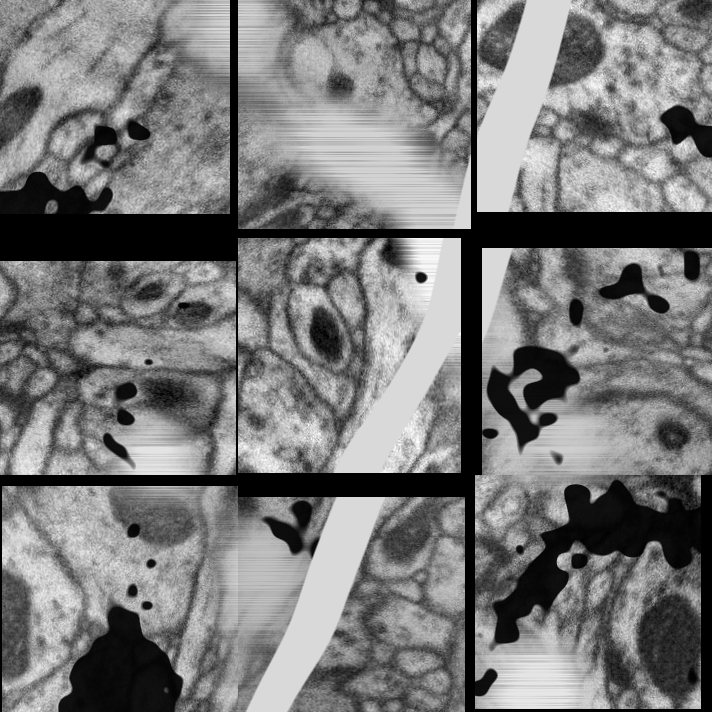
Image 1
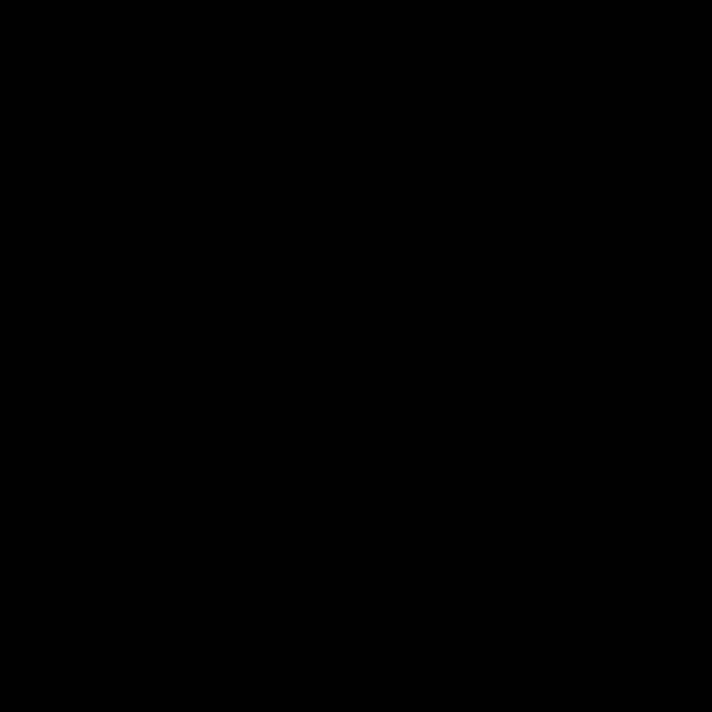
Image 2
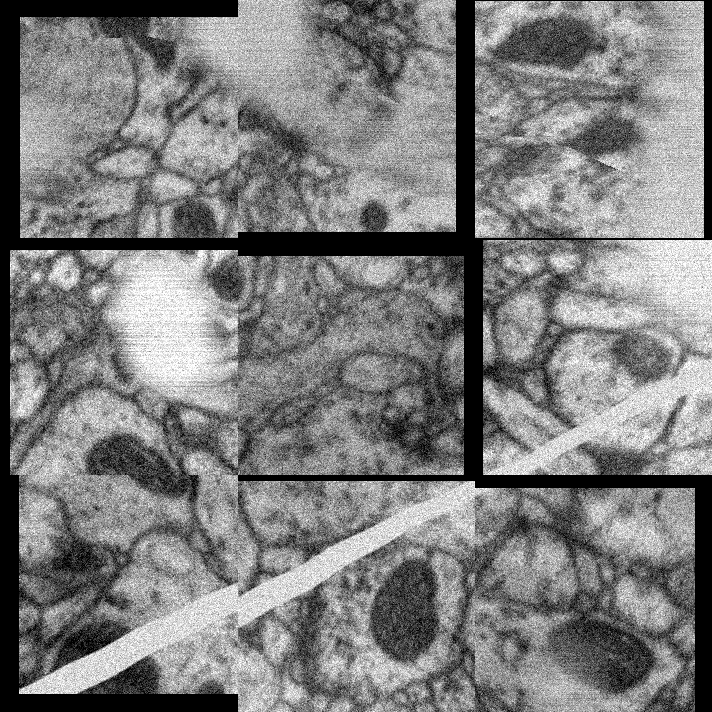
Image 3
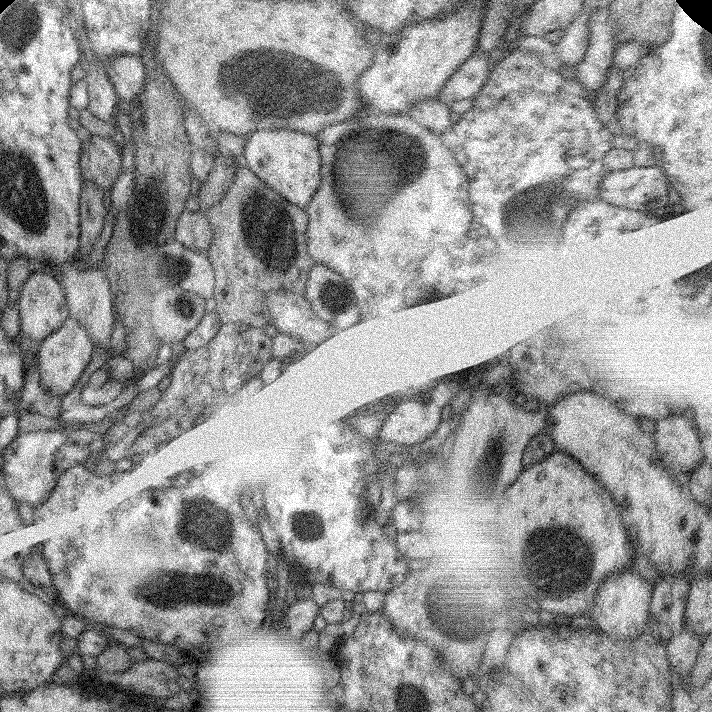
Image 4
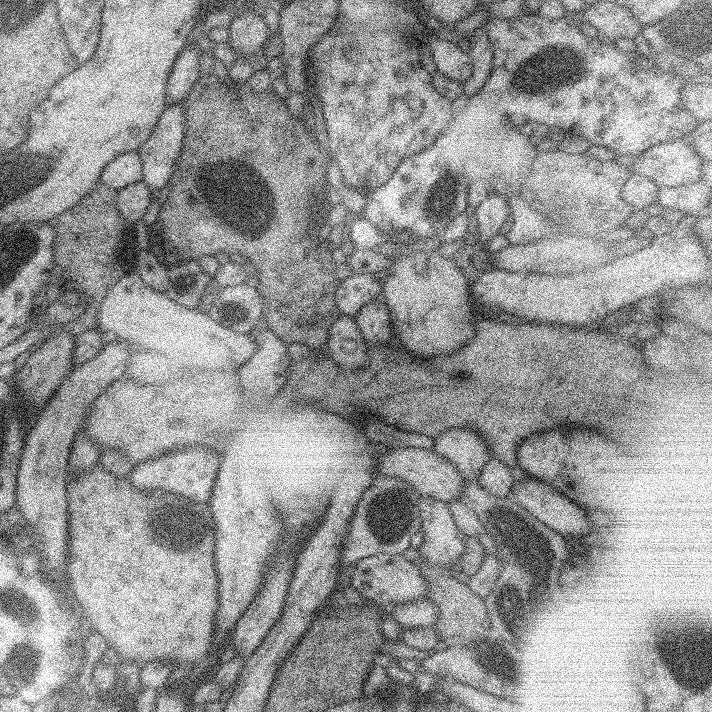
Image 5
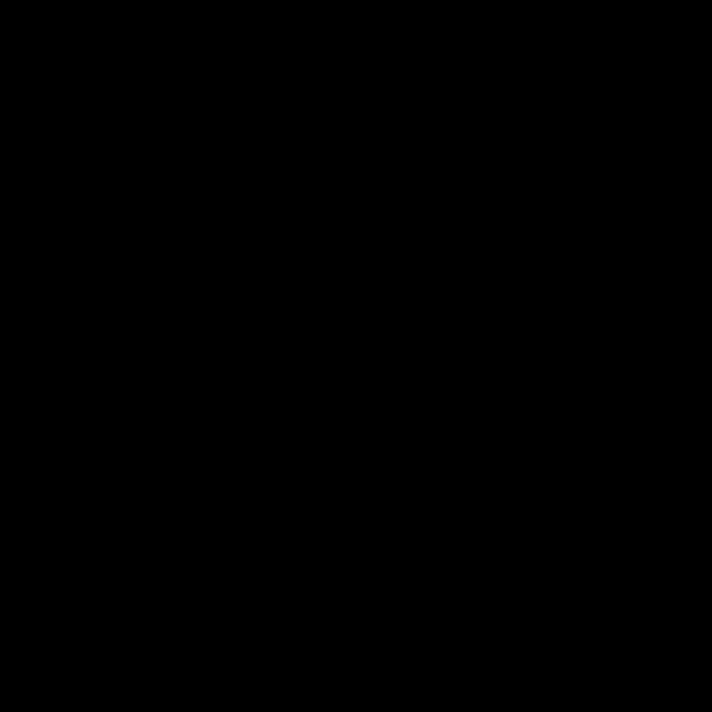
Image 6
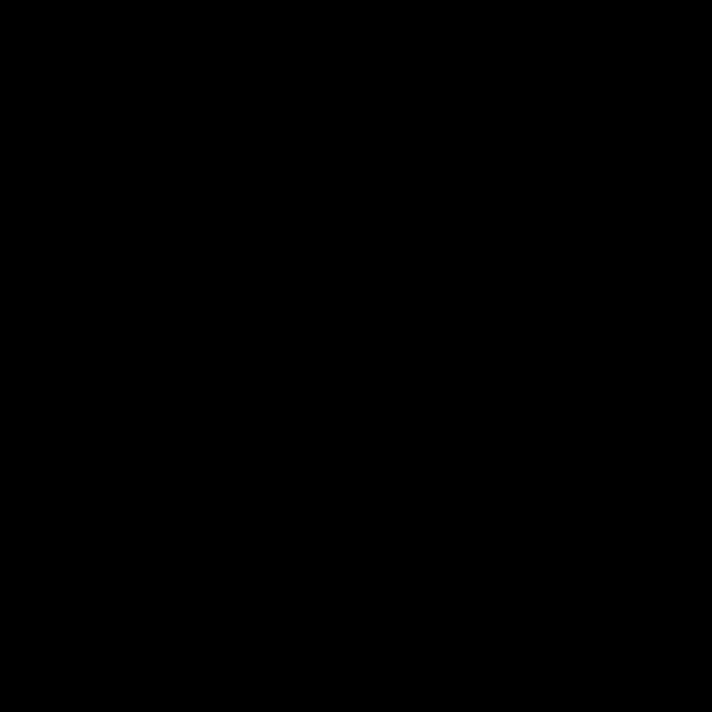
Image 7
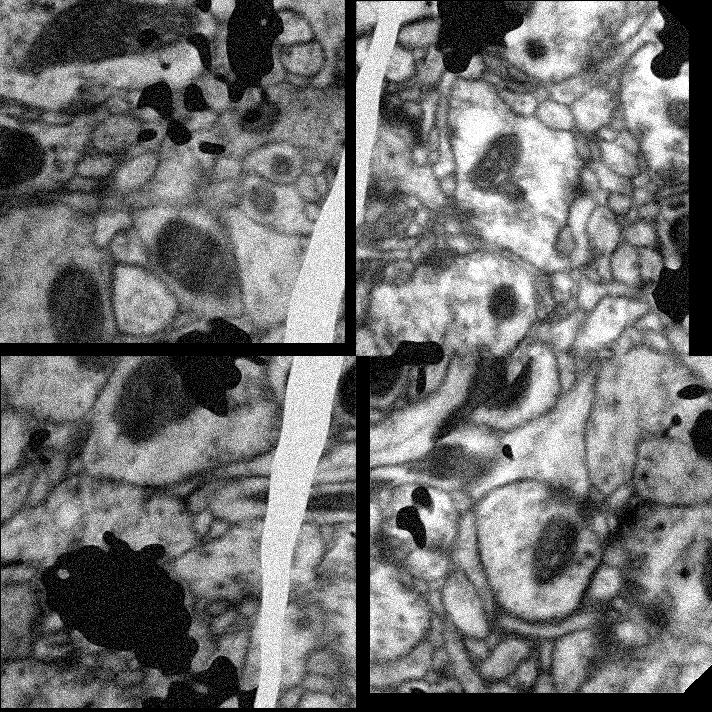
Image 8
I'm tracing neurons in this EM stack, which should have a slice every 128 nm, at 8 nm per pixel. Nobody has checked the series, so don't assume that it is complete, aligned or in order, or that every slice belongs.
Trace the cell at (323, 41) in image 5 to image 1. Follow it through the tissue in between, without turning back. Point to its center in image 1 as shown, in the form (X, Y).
(355, 77)

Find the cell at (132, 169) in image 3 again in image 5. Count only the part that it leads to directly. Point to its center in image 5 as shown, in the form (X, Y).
(125, 168)

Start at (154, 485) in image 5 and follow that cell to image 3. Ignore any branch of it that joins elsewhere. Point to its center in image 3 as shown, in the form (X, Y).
(236, 442)

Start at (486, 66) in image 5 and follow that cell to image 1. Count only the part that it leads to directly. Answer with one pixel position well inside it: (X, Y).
(454, 22)

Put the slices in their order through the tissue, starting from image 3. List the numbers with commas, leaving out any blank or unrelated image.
3, 4, 8, 1, 5

